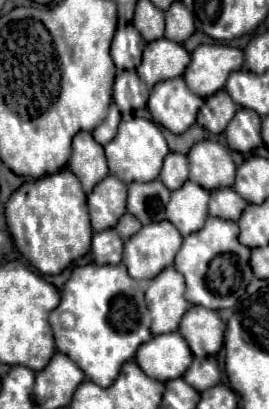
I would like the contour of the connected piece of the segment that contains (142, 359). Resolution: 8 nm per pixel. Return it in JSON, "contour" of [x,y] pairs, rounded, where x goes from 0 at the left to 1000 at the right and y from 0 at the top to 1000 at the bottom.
{"contour":[[[647,809],[580,819],[550,839],[520,844],[498,878],[550,922],[610,936],[684,917],[684,907],[714,888],[714,858],[699,853],[684,824]]]}

